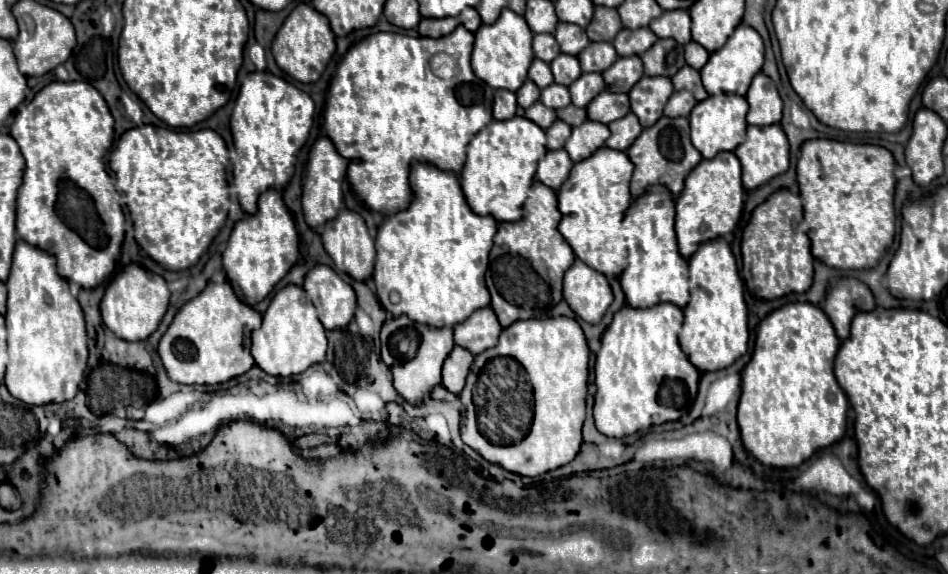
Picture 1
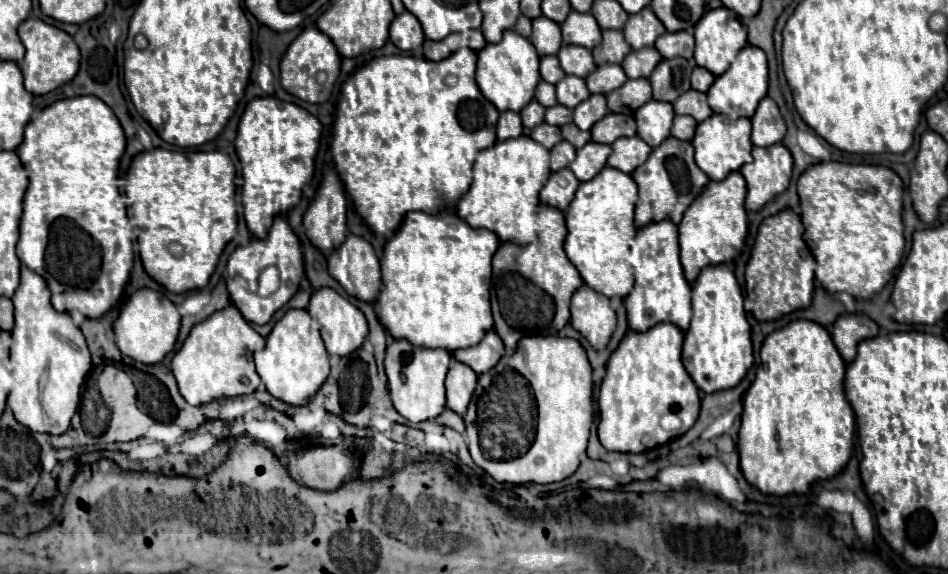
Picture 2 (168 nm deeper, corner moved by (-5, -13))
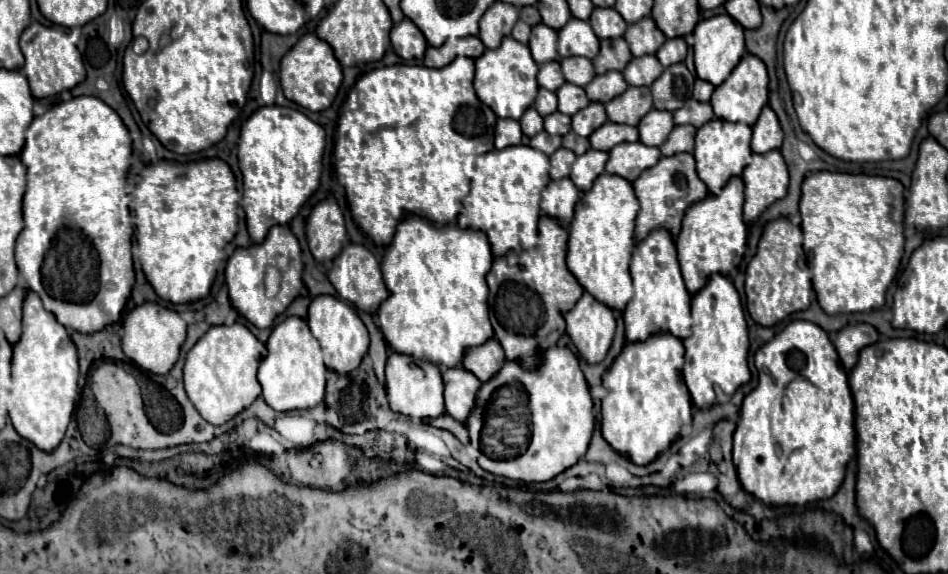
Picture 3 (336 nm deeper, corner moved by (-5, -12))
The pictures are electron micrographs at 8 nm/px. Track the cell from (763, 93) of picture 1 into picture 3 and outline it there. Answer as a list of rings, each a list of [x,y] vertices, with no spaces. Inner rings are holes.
[[[767,105],[763,107],[757,123],[753,125],[751,149],[755,153],[767,153],[771,149],[779,149],[781,143],[783,143],[783,129],[779,125],[775,111]]]

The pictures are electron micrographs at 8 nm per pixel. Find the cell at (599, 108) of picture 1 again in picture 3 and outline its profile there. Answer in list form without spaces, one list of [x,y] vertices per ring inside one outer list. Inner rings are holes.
[[[607,121],[603,123],[599,129],[595,129],[591,135],[589,135],[589,141],[591,141],[591,147],[595,149],[601,149],[601,151],[609,151],[611,147],[623,143],[623,141],[637,141],[639,139],[639,133],[637,133],[637,127],[633,125],[623,125],[623,123],[613,123],[613,121]]]

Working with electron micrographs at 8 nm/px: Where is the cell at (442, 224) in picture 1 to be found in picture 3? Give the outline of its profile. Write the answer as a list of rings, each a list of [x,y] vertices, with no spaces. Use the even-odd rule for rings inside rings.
[[[419,217],[399,223],[395,237],[381,261],[389,297],[379,305],[377,325],[393,351],[427,359],[439,367],[461,365],[467,347],[483,345],[493,337],[487,307],[487,273],[493,263],[489,239],[483,231],[443,225],[441,229]]]

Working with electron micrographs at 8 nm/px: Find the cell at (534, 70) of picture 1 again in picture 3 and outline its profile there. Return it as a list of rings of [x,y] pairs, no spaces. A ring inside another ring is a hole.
[[[541,87],[539,93],[537,93],[537,99],[535,99],[533,107],[545,117],[545,115],[549,115],[551,111],[557,111],[557,95],[555,95],[553,91]]]

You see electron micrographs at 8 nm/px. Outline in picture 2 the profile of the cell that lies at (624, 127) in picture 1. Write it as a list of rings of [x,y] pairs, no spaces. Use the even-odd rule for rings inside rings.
[[[639,136],[619,138],[619,140],[615,140],[611,144],[611,148],[613,148],[613,154],[609,156],[607,166],[617,168],[617,170],[621,170],[625,174],[631,174],[651,154],[651,146],[645,144]]]

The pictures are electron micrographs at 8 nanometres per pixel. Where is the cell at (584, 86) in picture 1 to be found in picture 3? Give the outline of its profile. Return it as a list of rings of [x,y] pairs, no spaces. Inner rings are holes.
[[[591,101],[585,109],[577,111],[573,117],[573,131],[581,137],[589,137],[591,131],[595,131],[597,127],[601,127],[607,121],[607,113],[605,113],[605,105]]]

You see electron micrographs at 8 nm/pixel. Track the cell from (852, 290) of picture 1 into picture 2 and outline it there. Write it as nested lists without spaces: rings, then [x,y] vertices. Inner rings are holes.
[[[865,314],[839,316],[831,330],[831,338],[833,338],[839,354],[843,356],[845,364],[849,364],[855,358],[857,344],[861,340],[875,338],[877,334],[879,334],[879,326]]]

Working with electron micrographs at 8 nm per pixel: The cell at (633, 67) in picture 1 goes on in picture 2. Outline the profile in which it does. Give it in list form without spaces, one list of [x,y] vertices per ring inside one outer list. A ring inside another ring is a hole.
[[[645,78],[627,80],[621,88],[607,94],[607,106],[611,112],[631,112],[651,100],[651,84]]]

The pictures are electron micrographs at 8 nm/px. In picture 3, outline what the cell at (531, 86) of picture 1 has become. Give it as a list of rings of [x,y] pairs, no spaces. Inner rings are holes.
[[[529,107],[525,113],[523,113],[523,117],[519,119],[519,123],[521,123],[521,129],[523,129],[523,133],[525,135],[537,135],[539,131],[543,131],[543,117],[537,113],[537,109],[535,107]]]

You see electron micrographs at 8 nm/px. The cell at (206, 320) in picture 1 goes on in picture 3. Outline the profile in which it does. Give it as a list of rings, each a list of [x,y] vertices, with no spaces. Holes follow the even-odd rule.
[[[241,323],[213,325],[187,353],[183,367],[185,391],[195,409],[213,425],[223,425],[241,409],[249,407],[259,395],[259,361],[267,355],[265,345]]]

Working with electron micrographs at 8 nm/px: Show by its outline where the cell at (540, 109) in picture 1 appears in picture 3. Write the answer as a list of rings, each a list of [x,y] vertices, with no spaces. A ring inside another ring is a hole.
[[[541,131],[535,137],[531,137],[531,147],[543,151],[545,155],[551,155],[561,147],[561,137],[559,135],[549,135],[547,131]]]

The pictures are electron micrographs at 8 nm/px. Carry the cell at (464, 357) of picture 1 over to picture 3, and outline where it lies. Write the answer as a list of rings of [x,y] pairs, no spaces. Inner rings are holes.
[[[449,367],[443,371],[445,383],[445,409],[451,417],[465,423],[471,407],[475,405],[475,393],[481,381],[463,367]]]

